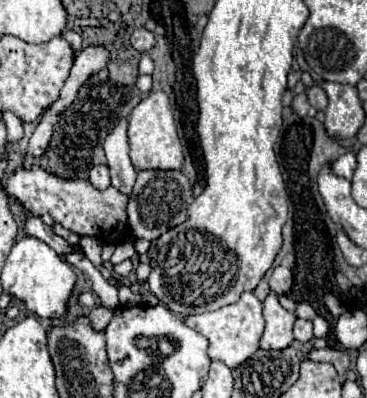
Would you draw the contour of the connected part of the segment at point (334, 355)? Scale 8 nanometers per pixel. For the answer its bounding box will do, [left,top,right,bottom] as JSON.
[308,348,350,382]

